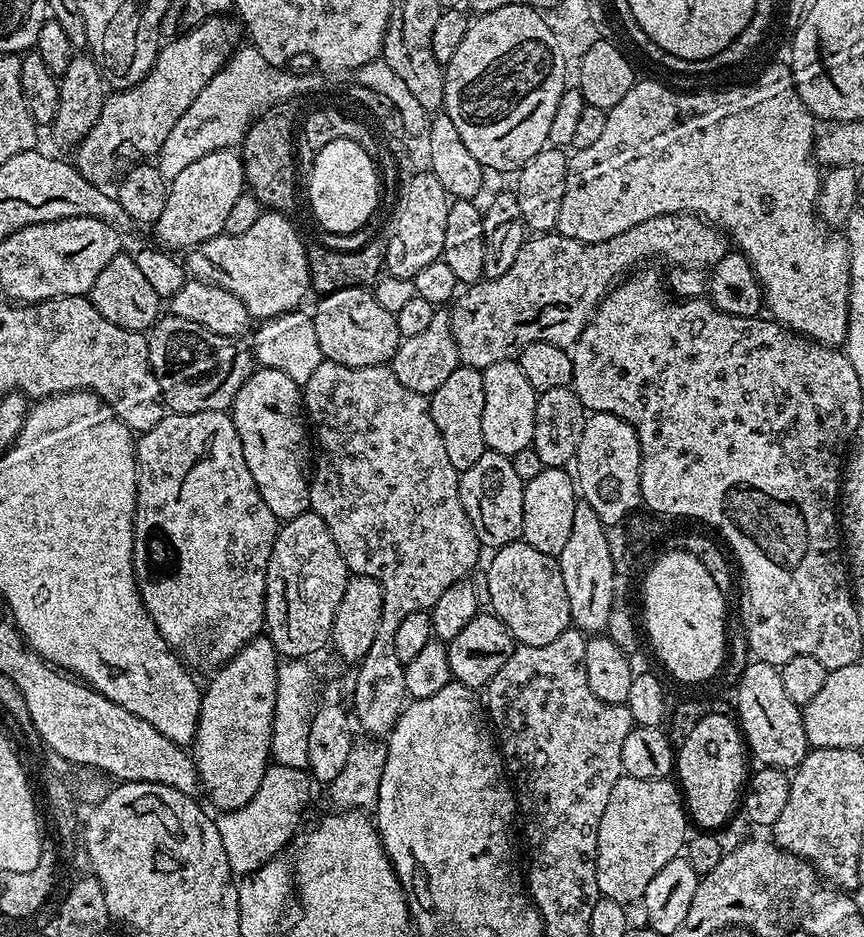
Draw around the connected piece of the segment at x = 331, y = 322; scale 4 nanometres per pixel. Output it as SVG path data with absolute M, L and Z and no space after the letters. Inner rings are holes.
M343 288L332 292L319 301L316 312L312 316L314 334L318 334L318 346L322 346L325 360L333 360L342 366L378 366L387 365L398 350L402 339L398 330L398 322L390 310L382 310L378 302L372 297L368 288Z

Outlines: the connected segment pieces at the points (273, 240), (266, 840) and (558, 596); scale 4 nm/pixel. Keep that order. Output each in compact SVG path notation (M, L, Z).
M264 210L261 211L258 222L254 222L254 226L250 226L250 230L246 230L246 234L241 236L226 236L218 235L210 238L205 244L199 244L197 248L191 249L187 253L188 260L186 259L186 268L189 273L197 280L204 280L208 284L217 284L226 290L230 290L230 294L234 294L234 298L242 298L242 302L246 306L246 310L257 321L263 322L268 320L271 316L281 316L284 312L295 312L301 307L300 304L304 300L304 295L309 295L310 281L308 278L308 253L306 251L306 244L300 241L300 236L296 233L296 228L283 216L283 211L280 210Z
M271 763L262 785L246 807L219 813L215 817L226 858L233 875L251 876L281 852L295 834L312 796L312 776L307 769Z
M523 539L495 549L491 556L486 577L491 611L508 627L517 645L547 646L549 642L554 642L554 638L558 638L572 624L570 602L566 598L566 582L562 582L562 570L557 557L542 554L542 550L534 550L534 546L525 544Z

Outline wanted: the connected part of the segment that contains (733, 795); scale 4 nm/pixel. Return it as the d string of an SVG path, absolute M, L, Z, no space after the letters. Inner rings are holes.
M714 710L706 718L702 718L702 722L694 726L690 738L679 745L678 755L674 760L678 776L680 772L678 784L682 789L687 815L695 823L697 820L699 827L704 830L720 830L716 828L722 827L731 818L732 811L735 808L737 811L738 801L746 784L746 741L737 721L729 716L723 716L720 710Z

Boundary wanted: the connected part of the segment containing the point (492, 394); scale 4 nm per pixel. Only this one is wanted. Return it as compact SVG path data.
M515 360L494 362L494 366L482 369L482 438L485 449L511 457L518 450L531 448L534 438L534 406L538 395L530 386L526 374L522 374L522 366Z

